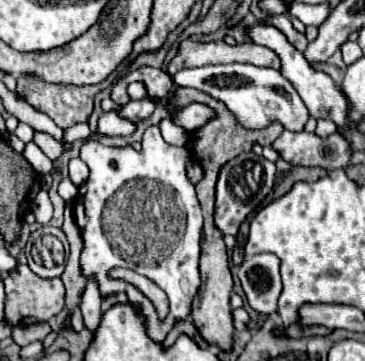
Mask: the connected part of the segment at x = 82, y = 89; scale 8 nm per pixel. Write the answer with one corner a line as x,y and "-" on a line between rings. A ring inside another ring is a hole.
122,62
104,82
94,84
94,86
50,84
50,82
46,82
46,80
40,80
40,78
34,76
34,74
20,74
20,76
18,76
18,88
16,88
16,92
18,92
28,104
32,104
36,110
48,114
60,128
70,128
70,126
74,126
74,124
78,124
78,122
88,122
88,118
90,118
90,114
92,114
92,108
94,108
94,96
96,96
96,92
108,88
108,86
114,82
114,78
124,72
124,66
126,66
126,64

